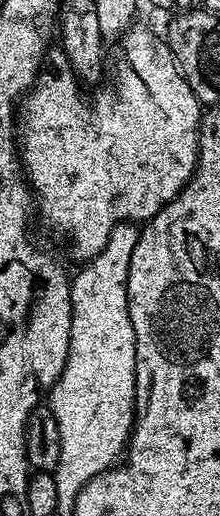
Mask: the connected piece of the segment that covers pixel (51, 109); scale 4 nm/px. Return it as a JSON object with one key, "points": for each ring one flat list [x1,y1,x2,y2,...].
{"points":[[133,27,128,35,123,37,124,60,116,64,116,96,120,100,115,100,112,96,100,96,96,100,96,105,91,108,86,101,80,97,81,83,76,79,67,57,63,51,56,50,56,53,49,55,46,60,47,67,52,69,41,71,34,87,19,101,18,104,18,155,22,165,22,171,30,185,31,191,40,199,40,216,56,232,65,232,72,236,72,252,80,259,80,262,87,262,96,257,106,246,110,238,110,232,114,226,125,222,147,222,153,216,157,216,160,209,187,186,191,180,196,163,198,162,198,150,200,149,200,122,202,119,202,105,200,100,190,90,186,78,180,73,180,67,176,64,176,59,172,53,172,48,168,45,167,39,163,35,155,36,148,28]]}

